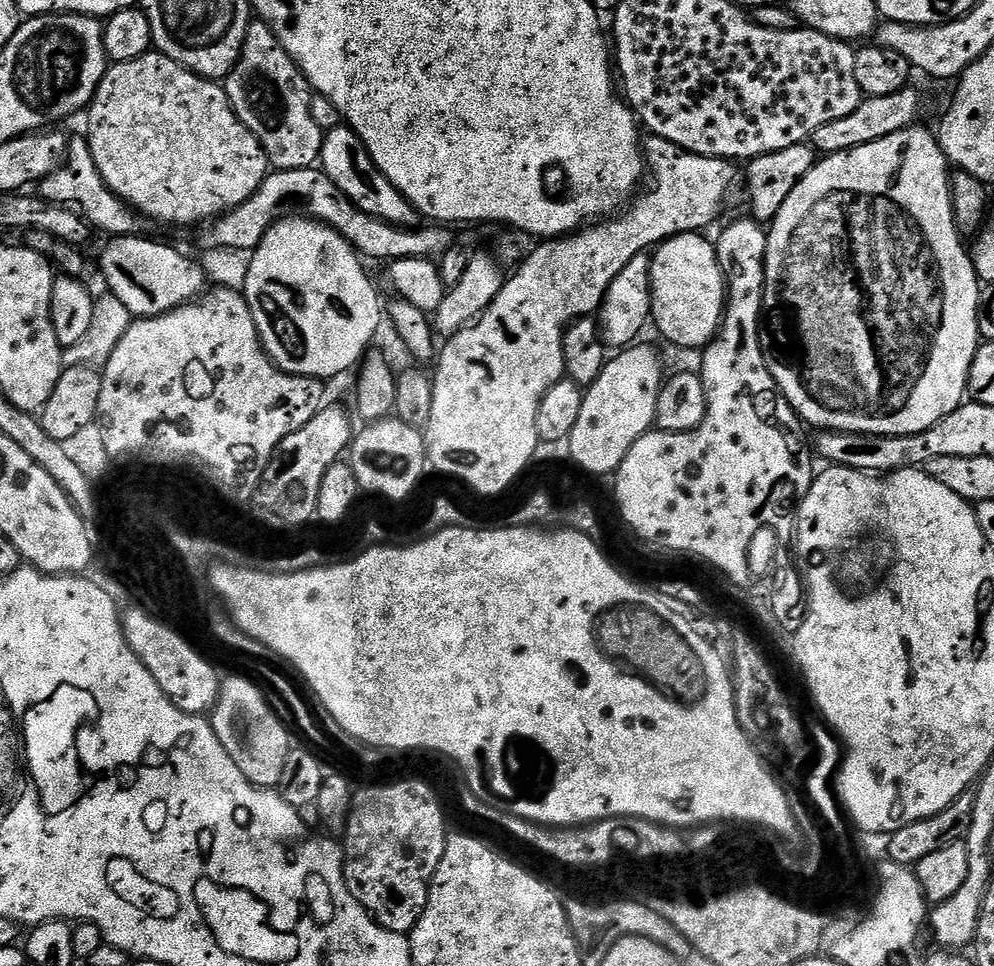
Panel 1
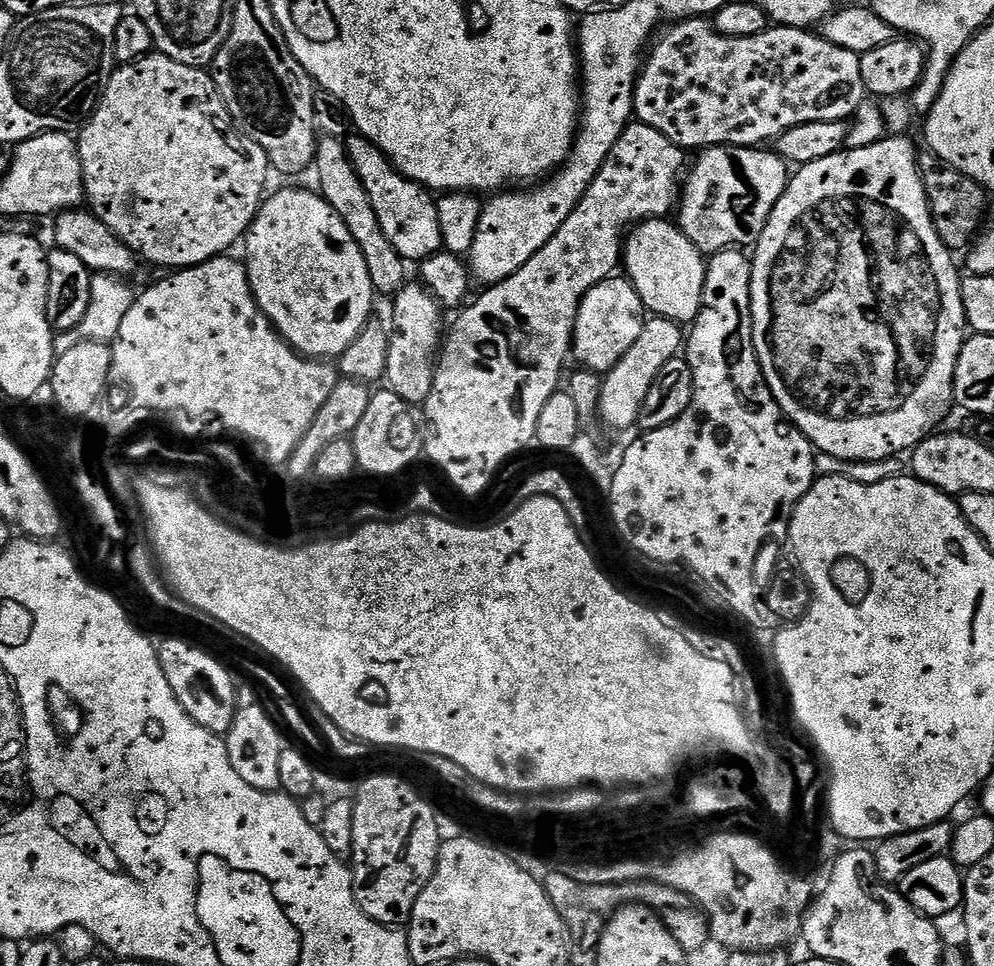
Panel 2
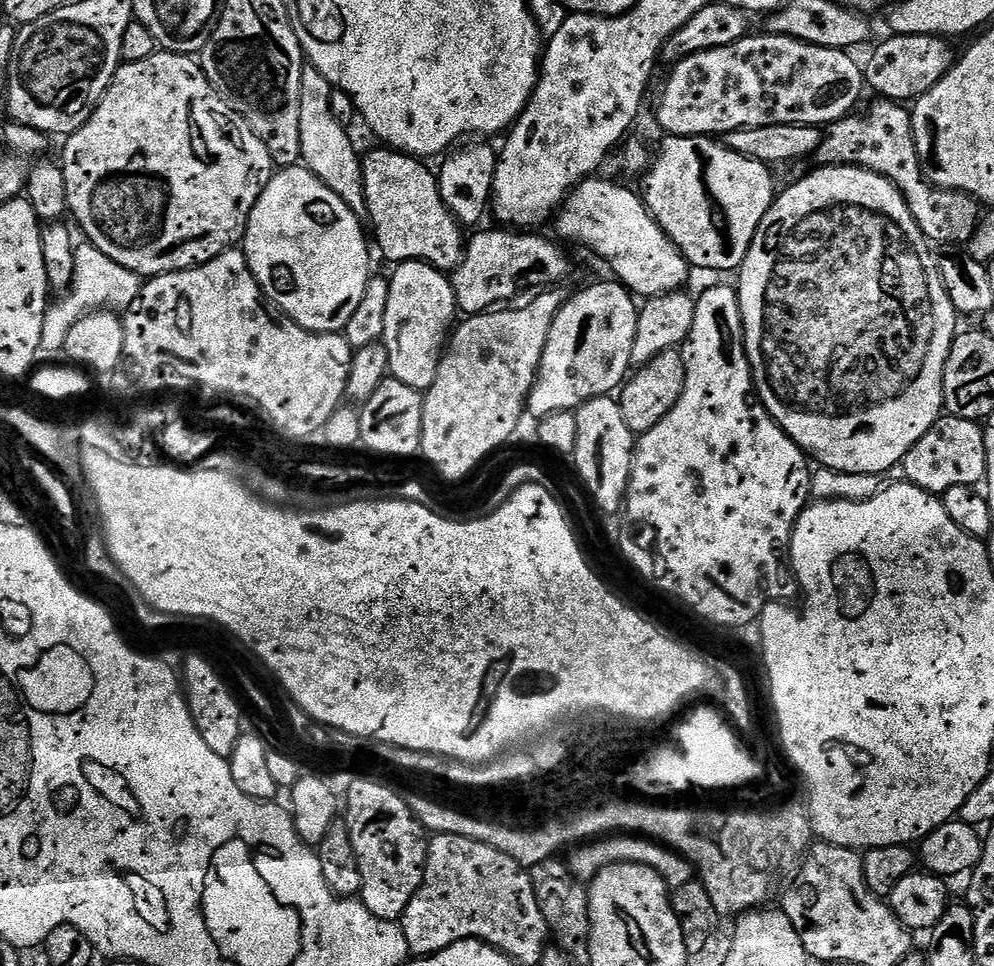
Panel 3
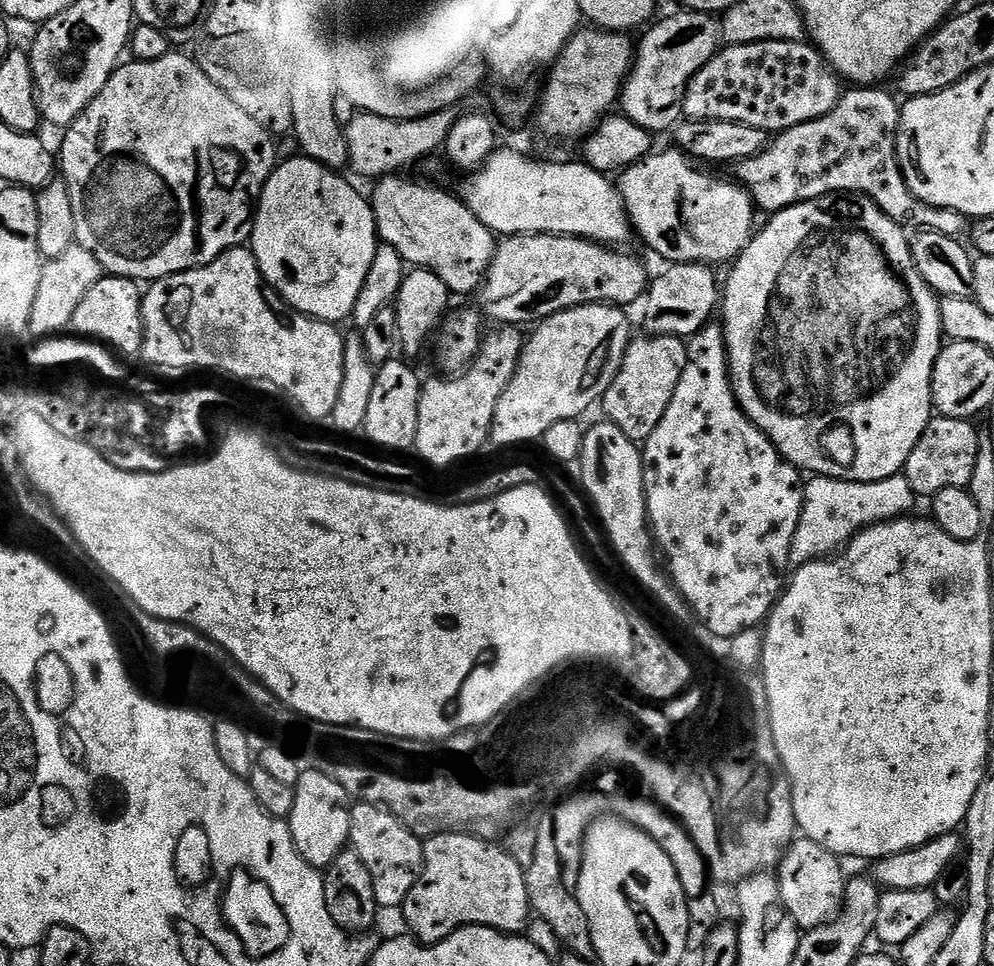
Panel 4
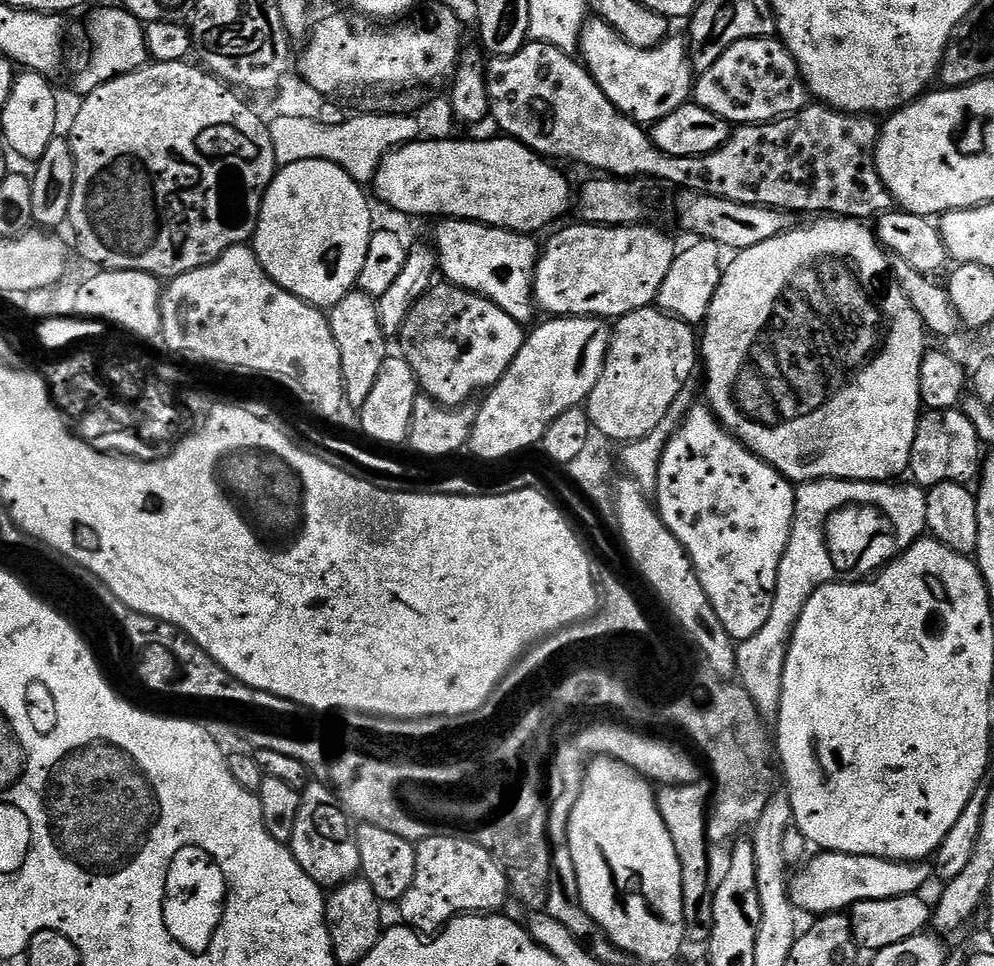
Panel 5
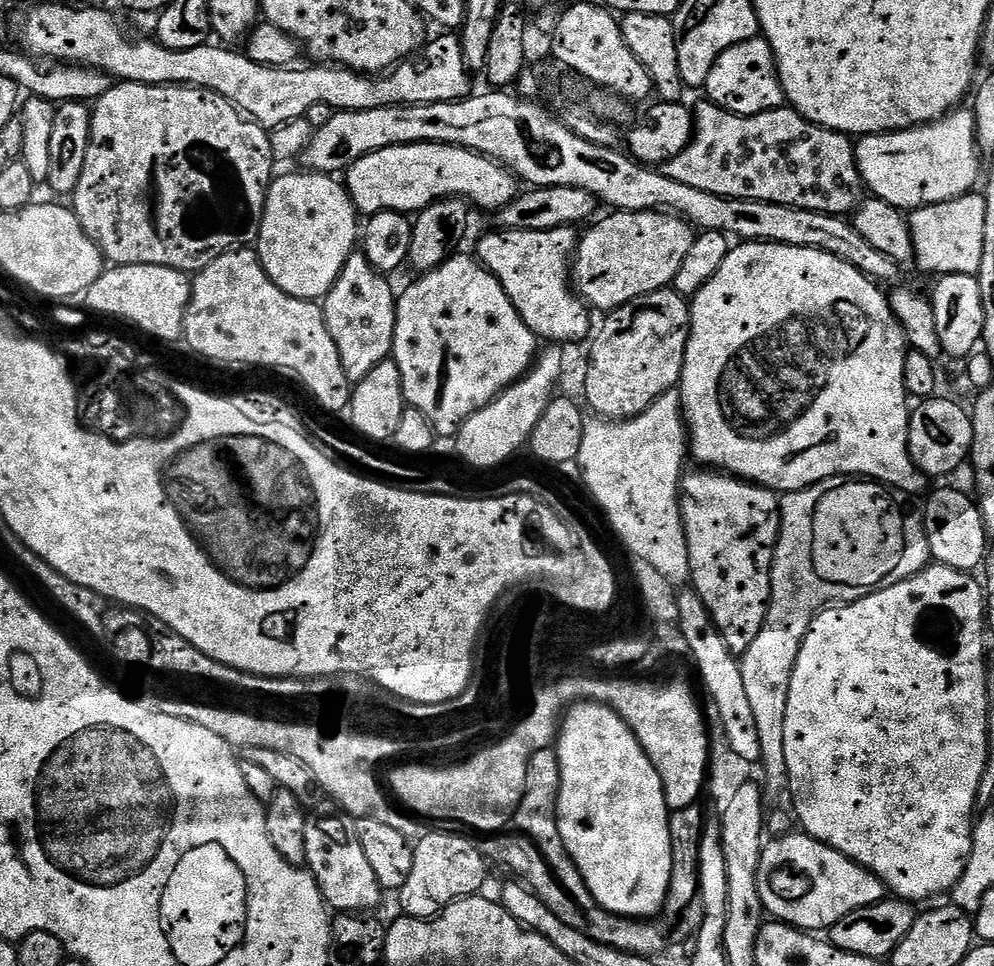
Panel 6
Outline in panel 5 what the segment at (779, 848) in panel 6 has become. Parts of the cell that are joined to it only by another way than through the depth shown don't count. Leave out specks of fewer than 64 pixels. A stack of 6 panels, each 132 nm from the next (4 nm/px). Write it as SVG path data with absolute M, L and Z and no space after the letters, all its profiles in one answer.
M821 851L816 855L820 856L813 855L797 871L801 872L791 877L788 885L793 908L801 913L813 912L811 915L816 918L843 913L858 902L917 895L920 887L934 876L933 865L928 862L883 860L877 856L851 856L841 852Z

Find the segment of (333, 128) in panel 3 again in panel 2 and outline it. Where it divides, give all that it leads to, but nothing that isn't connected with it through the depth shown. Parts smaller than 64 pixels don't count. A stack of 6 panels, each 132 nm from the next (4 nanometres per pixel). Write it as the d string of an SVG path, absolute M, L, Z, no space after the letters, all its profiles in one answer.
M325 135L316 145L314 173L320 179L319 195L346 222L346 230L358 242L362 250L362 258L366 258L366 270L370 270L370 282L377 293L388 298L395 297L397 292L409 279L406 261L394 250L390 238L386 238L386 230L382 230L382 222L378 222L378 214L374 214L374 206L370 202L370 194L366 194L366 186L362 186L362 178L354 170L350 162L350 154L343 139Z

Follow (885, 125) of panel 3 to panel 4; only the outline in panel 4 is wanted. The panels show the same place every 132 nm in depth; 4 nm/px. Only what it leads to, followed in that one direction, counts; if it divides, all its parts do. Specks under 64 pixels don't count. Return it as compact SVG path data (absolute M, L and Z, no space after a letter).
M856 86L845 91L840 101L830 110L830 114L822 114L822 118L814 118L810 122L802 122L802 126L790 126L790 130L777 132L768 141L768 145L758 154L739 161L735 165L735 179L740 187L748 191L752 203L767 214L781 212L802 202L817 200L823 196L834 196L845 192L853 192L855 196L870 198L895 224L905 230L923 230L937 232L957 238L965 235L969 227L969 217L958 214L958 210L946 210L938 206L930 206L916 199L910 190L906 178L900 169L896 153L896 131L900 125L901 105L880 86Z

